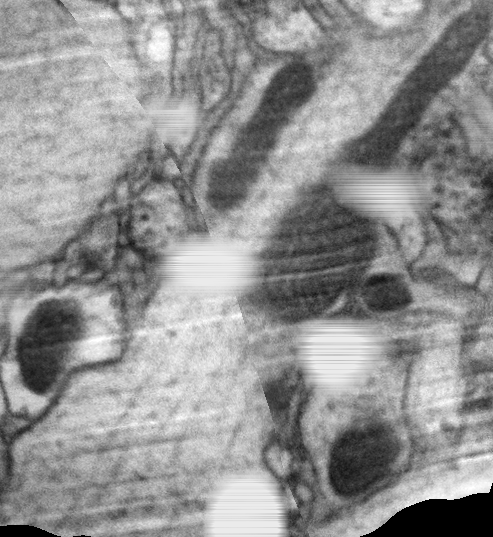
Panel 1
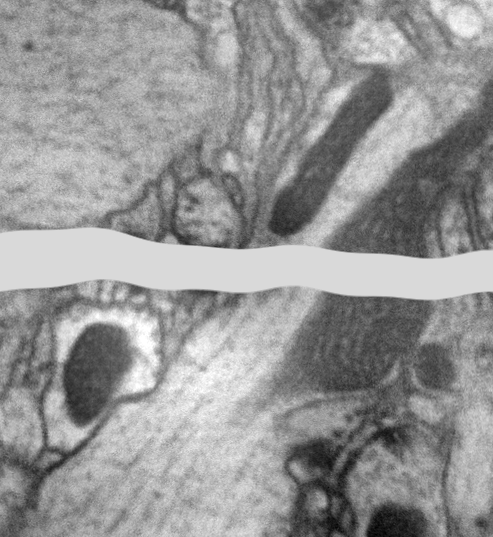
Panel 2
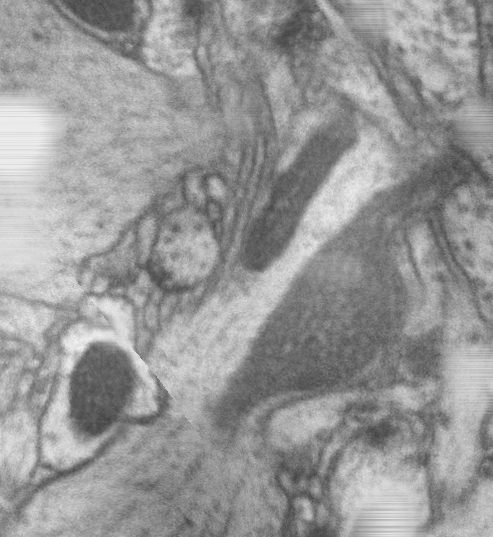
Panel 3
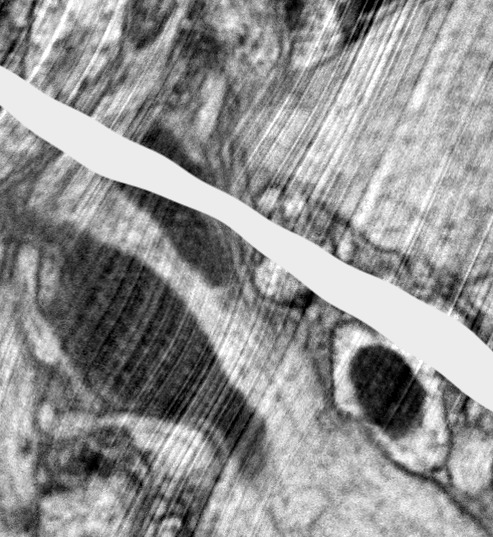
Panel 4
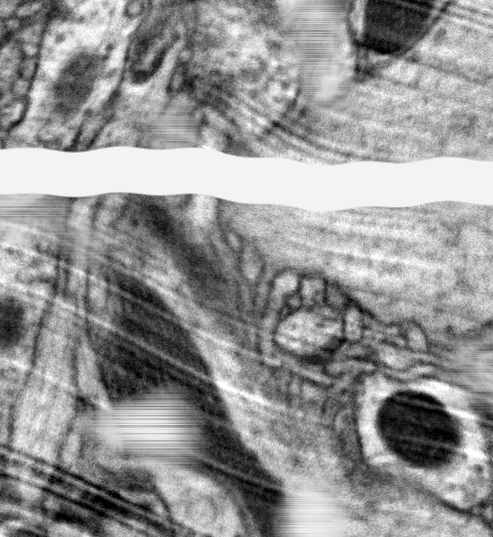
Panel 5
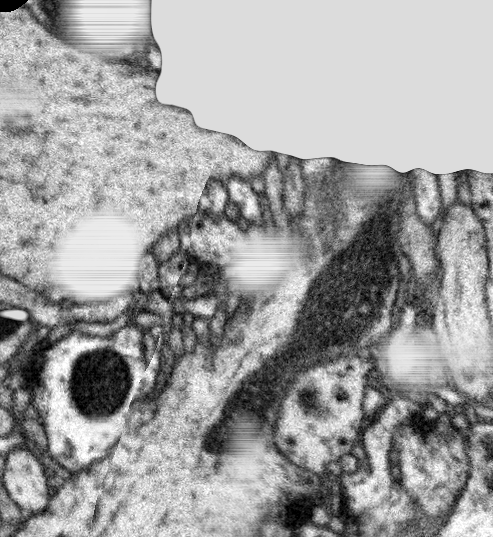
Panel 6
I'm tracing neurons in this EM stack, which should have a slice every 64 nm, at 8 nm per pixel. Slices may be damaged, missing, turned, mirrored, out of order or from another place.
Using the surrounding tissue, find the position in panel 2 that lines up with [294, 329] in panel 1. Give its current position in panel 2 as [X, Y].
[350, 398]

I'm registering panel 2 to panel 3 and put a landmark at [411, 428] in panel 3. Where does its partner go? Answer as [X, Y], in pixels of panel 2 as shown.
[427, 442]

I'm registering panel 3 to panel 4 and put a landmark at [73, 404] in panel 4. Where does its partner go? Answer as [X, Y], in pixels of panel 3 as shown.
[397, 378]

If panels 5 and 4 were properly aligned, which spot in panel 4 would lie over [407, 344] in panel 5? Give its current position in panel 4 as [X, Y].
[408, 269]

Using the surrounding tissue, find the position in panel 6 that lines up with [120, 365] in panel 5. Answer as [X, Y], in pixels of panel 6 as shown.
[396, 283]

